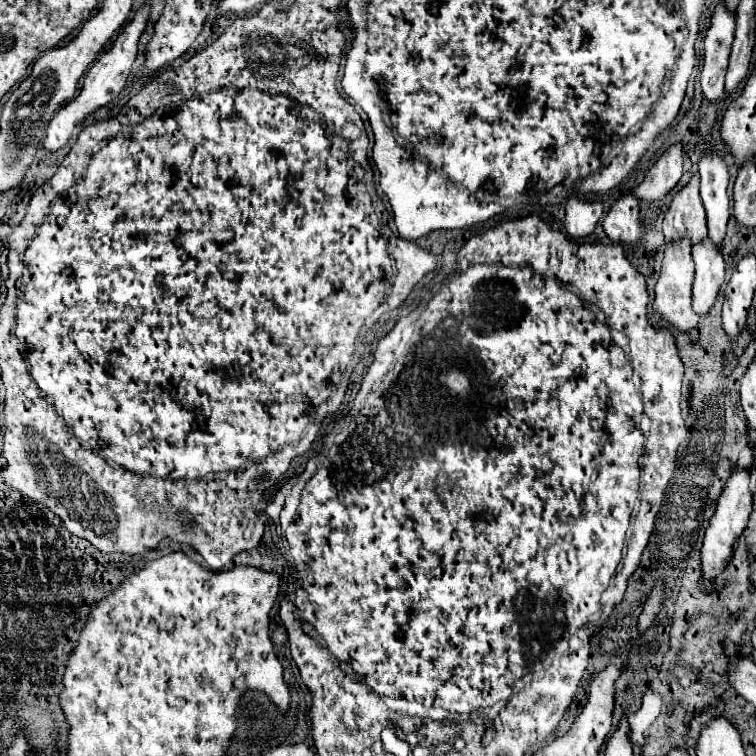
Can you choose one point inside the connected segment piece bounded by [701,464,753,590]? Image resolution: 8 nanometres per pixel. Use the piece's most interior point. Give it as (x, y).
(734, 505)

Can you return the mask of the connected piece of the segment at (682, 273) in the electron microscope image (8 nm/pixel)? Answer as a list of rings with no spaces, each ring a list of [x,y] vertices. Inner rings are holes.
[[[681,238],[677,242],[667,242],[663,250],[663,266],[659,280],[655,284],[655,302],[653,308],[665,316],[667,322],[671,322],[679,332],[691,332],[699,316],[691,308],[691,284],[693,284],[693,258],[691,258],[691,242],[689,238]]]

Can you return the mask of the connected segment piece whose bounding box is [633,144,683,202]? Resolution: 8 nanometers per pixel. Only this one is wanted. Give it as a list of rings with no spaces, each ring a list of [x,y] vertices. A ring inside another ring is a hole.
[[[673,144],[653,162],[645,180],[633,190],[633,194],[645,202],[657,202],[679,182],[681,170],[683,170],[683,150],[681,144]]]

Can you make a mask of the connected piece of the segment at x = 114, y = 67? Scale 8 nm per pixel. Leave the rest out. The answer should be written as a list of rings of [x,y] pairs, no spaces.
[[[145,6],[145,8],[139,10],[139,14],[137,14],[129,24],[125,24],[125,28],[117,34],[117,40],[115,40],[115,44],[109,48],[109,52],[101,54],[101,56],[95,60],[95,64],[91,66],[91,70],[87,72],[79,96],[73,98],[71,102],[67,102],[65,106],[61,106],[61,108],[57,110],[57,114],[49,120],[47,136],[45,136],[45,140],[43,140],[43,148],[45,148],[47,152],[57,152],[57,150],[61,150],[61,148],[71,140],[73,130],[75,130],[89,114],[93,114],[97,108],[109,104],[115,96],[121,94],[121,90],[123,90],[123,86],[125,86],[125,80],[127,80],[127,76],[129,76],[129,72],[131,72],[133,60],[135,60],[135,56],[137,56],[137,42],[139,42],[141,32],[145,30],[147,16],[149,16],[149,12],[147,12],[147,6]]]

